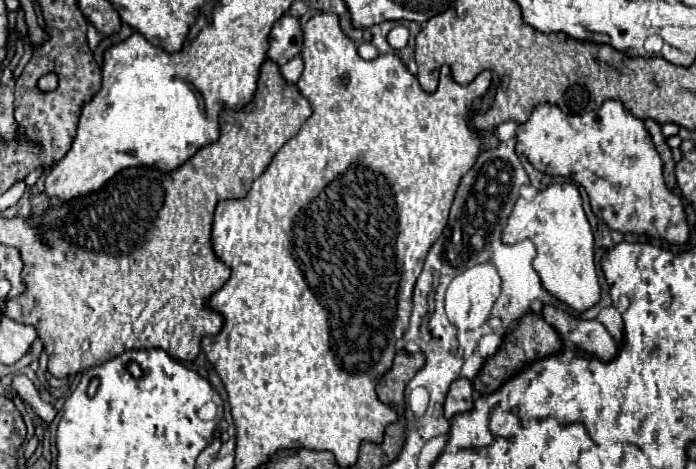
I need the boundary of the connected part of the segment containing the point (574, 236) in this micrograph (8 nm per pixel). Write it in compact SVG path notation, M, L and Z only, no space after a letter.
M551 184L549 188L537 192L533 200L519 198L509 216L501 240L505 244L531 240L537 246L533 268L537 270L543 288L573 310L585 312L587 308L599 302L601 294L593 262L593 232L583 212L581 194L575 184Z

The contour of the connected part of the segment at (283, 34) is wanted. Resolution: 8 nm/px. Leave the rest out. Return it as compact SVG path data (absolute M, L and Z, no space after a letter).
M283 14L269 36L269 52L267 56L283 66L287 60L297 56L303 48L303 28L299 18L291 14Z

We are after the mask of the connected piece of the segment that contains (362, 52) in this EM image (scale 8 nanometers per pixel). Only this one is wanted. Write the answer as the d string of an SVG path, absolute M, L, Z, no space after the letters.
M361 42L361 44L357 46L357 52L359 52L359 56L361 56L363 60L375 60L375 58L379 56L379 50L377 50L371 42Z

